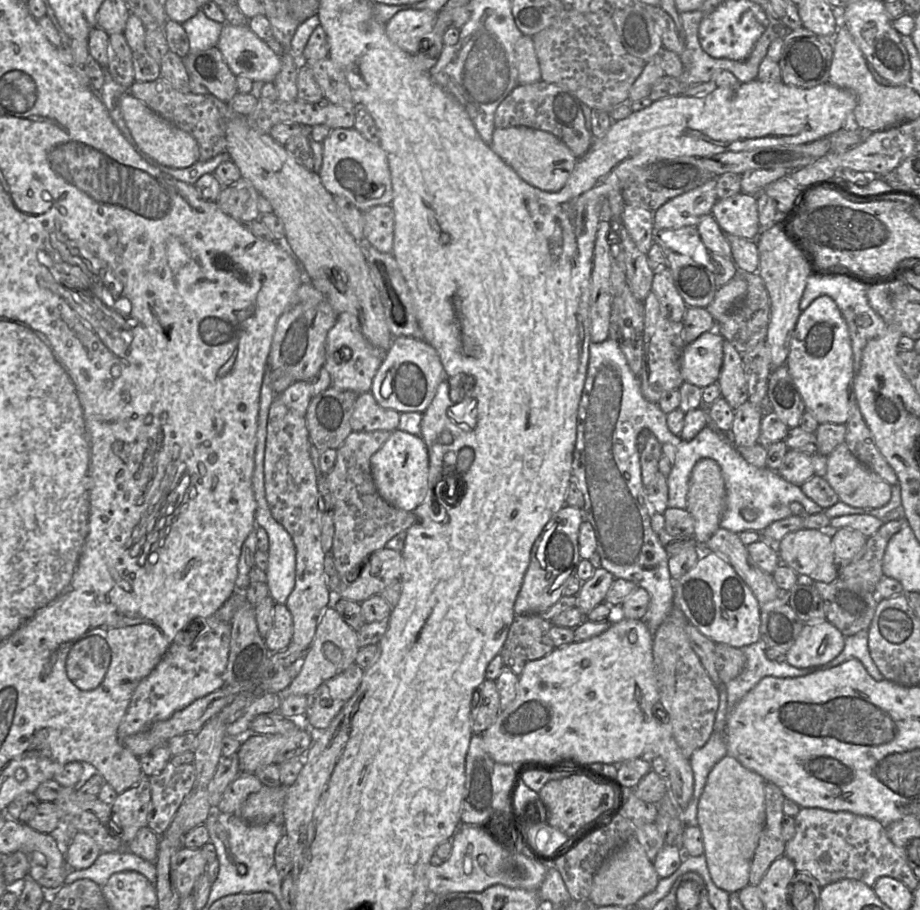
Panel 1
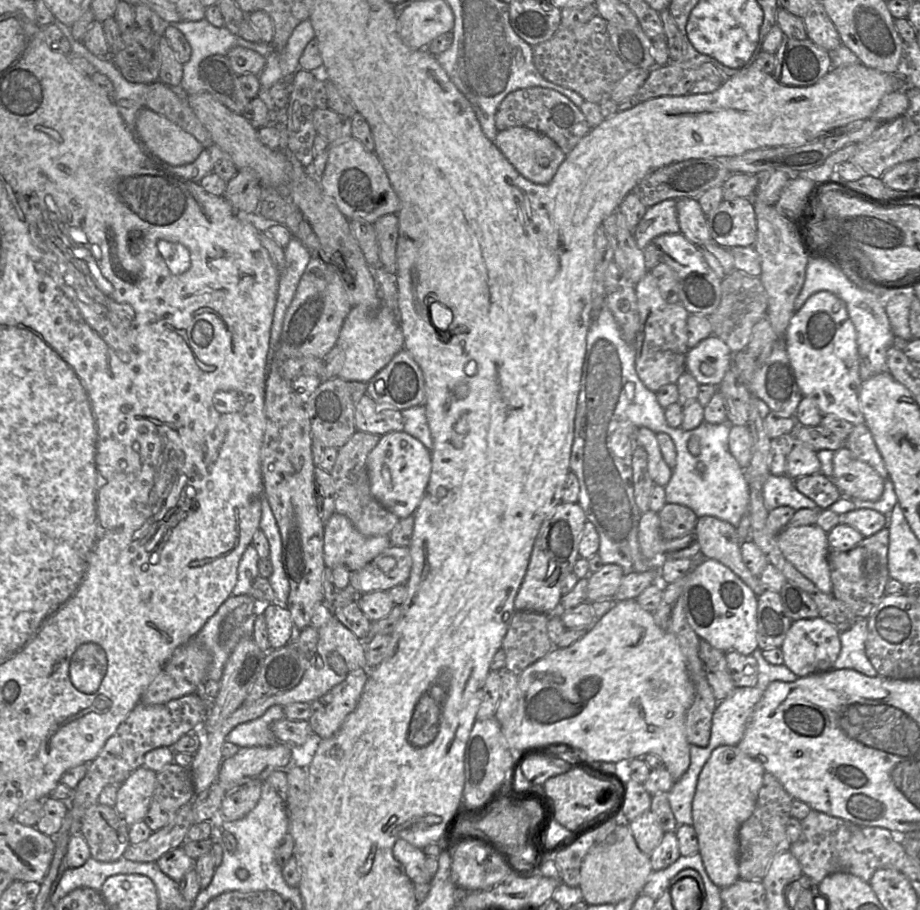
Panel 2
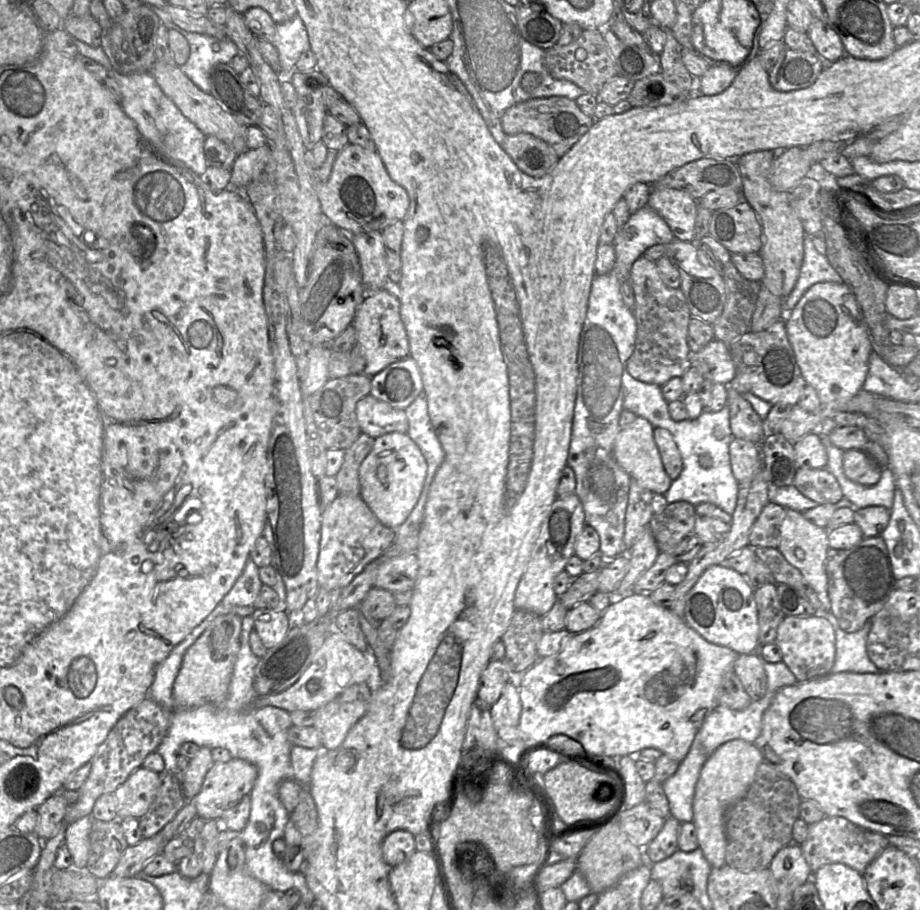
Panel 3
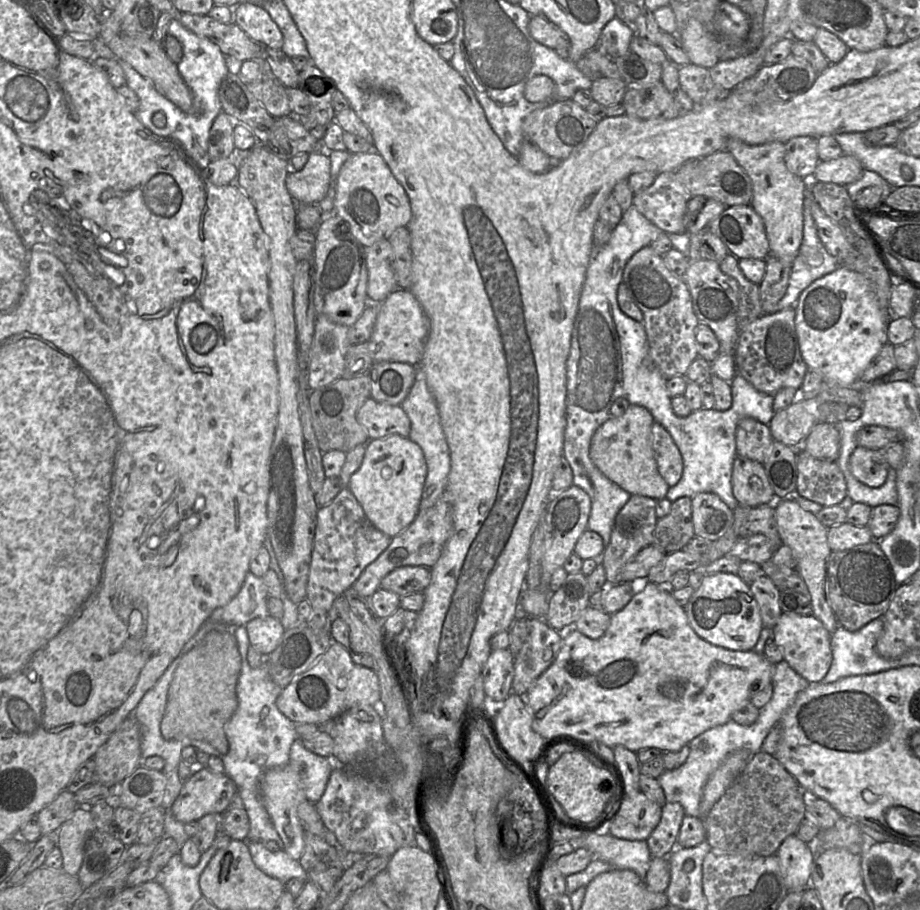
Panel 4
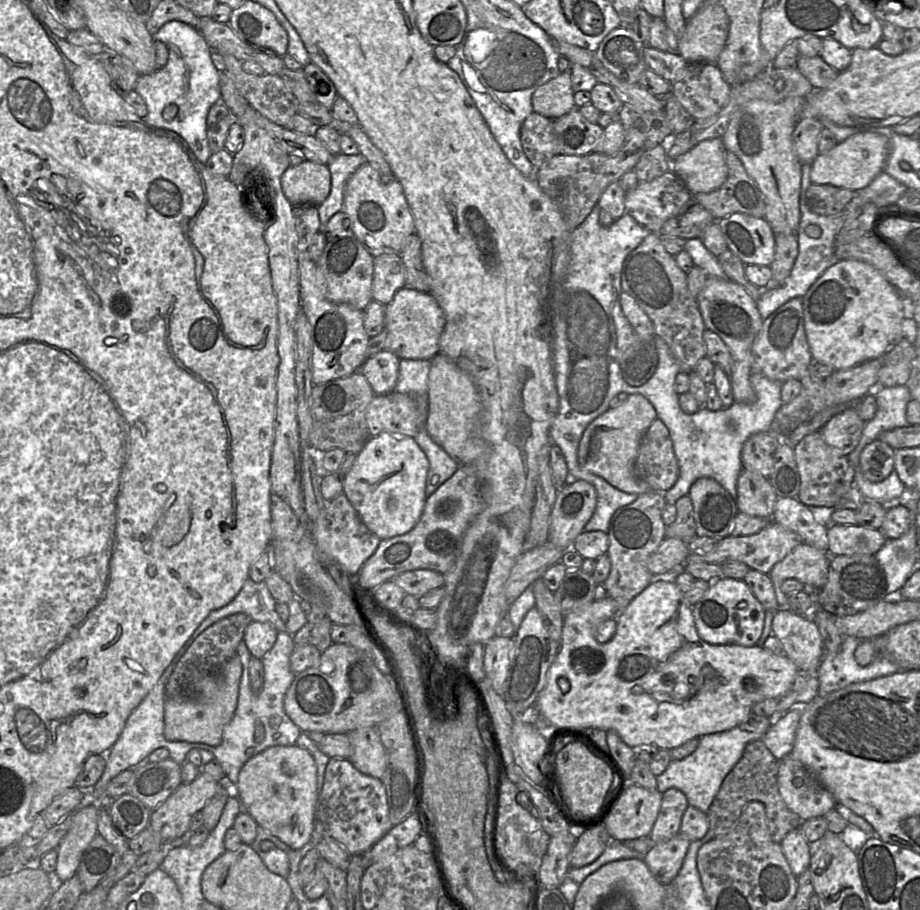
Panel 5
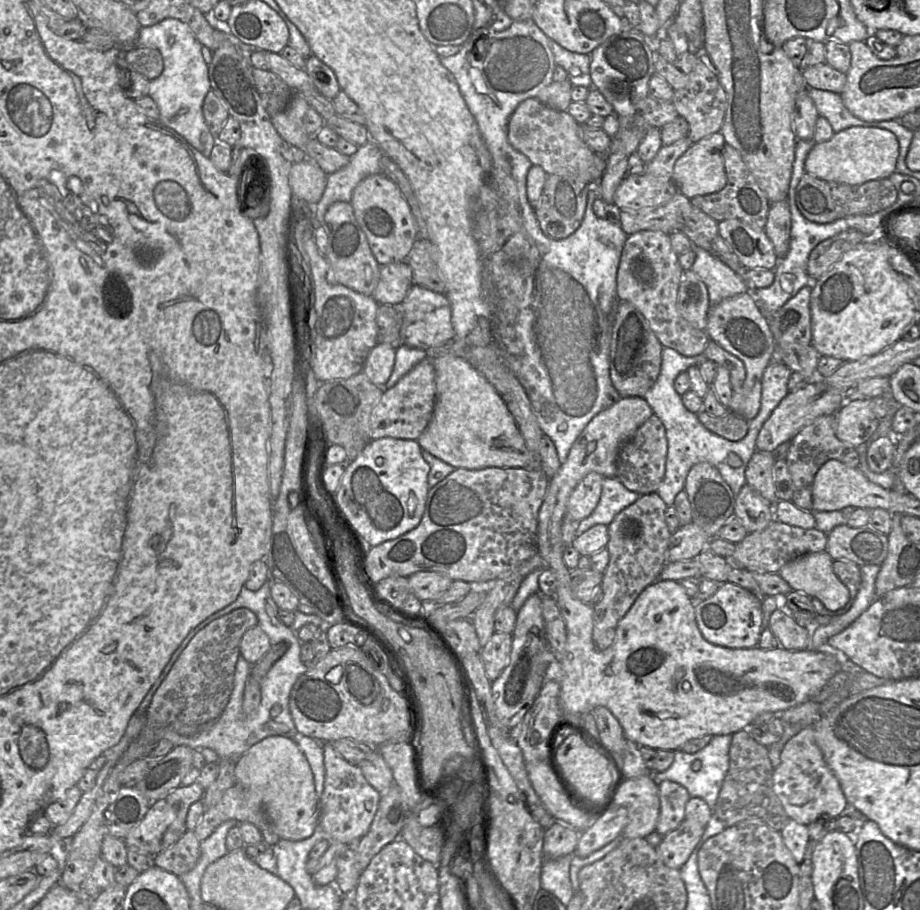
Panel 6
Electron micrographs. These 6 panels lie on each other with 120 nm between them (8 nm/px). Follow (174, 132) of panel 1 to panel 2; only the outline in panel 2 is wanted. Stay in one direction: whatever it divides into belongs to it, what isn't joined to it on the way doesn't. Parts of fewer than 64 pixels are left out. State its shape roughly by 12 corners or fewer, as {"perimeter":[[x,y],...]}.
{"perimeter":[[147,107],[136,132],[154,159],[192,163],[193,135]]}

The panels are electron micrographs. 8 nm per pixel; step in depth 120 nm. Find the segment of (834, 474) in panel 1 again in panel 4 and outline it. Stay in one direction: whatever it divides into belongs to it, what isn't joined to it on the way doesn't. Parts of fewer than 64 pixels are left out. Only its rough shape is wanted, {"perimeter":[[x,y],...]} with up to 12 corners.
{"perimeter":[[857,446],[852,475],[880,487],[890,465],[880,449]]}

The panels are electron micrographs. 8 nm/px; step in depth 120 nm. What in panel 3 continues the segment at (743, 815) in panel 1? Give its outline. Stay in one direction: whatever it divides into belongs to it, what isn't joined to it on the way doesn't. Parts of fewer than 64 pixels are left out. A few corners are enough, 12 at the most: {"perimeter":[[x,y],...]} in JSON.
{"perimeter":[[753,743],[718,747],[694,794],[699,847],[726,865],[725,813],[763,761]]}

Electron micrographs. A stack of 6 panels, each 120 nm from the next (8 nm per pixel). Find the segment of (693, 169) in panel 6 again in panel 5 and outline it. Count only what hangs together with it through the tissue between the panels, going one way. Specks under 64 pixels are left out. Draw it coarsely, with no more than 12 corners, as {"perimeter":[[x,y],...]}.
{"perimeter":[[721,138],[674,159],[671,169],[692,195],[727,178]]}

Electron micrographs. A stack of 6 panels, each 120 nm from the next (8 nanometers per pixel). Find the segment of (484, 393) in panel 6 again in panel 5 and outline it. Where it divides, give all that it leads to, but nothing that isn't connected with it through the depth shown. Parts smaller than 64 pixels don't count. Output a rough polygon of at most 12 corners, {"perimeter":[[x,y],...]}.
{"perimeter":[[430,361],[425,429],[451,457],[480,410],[470,376]]}

